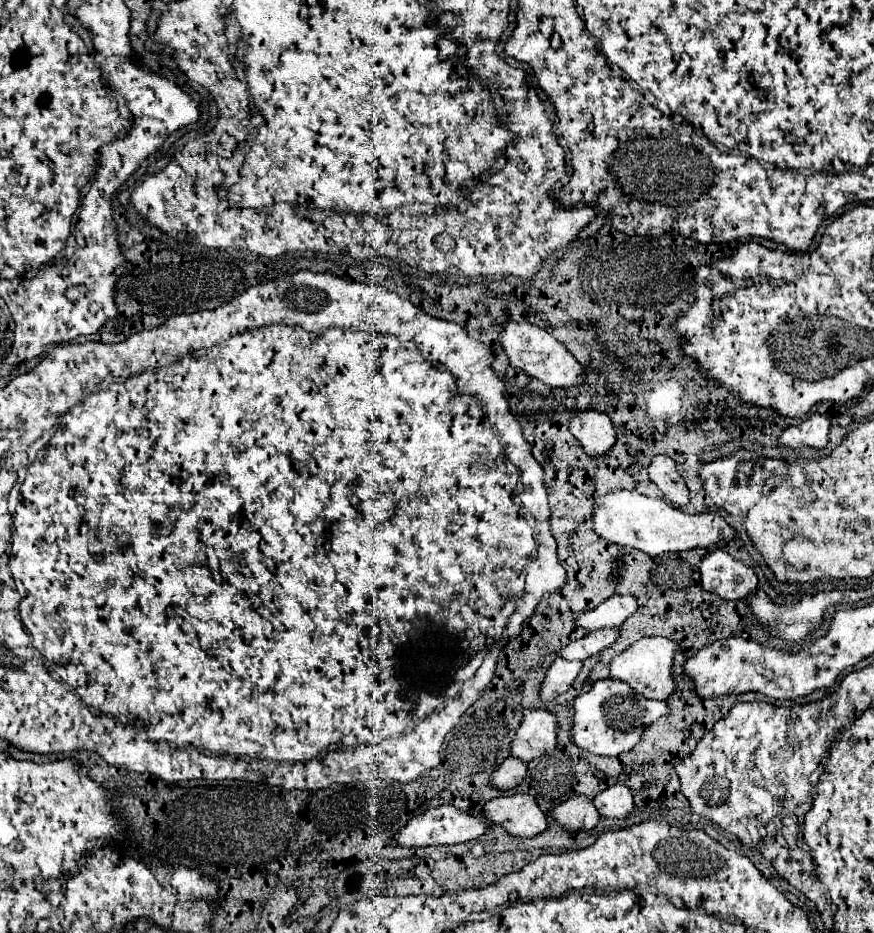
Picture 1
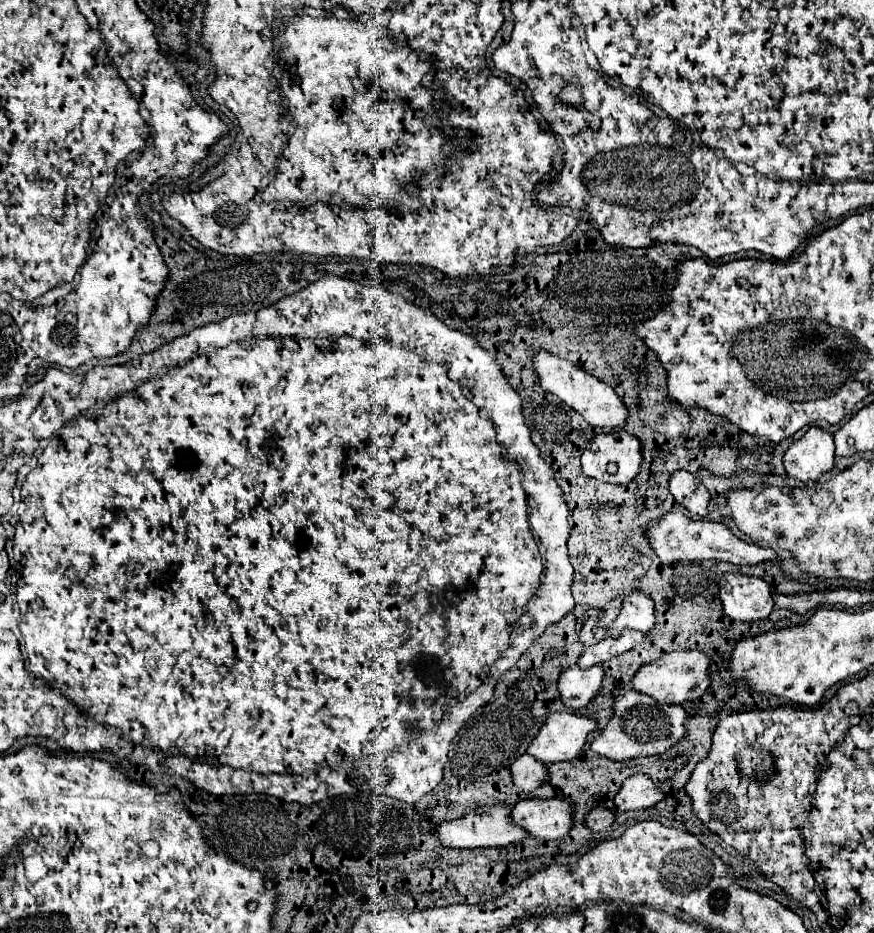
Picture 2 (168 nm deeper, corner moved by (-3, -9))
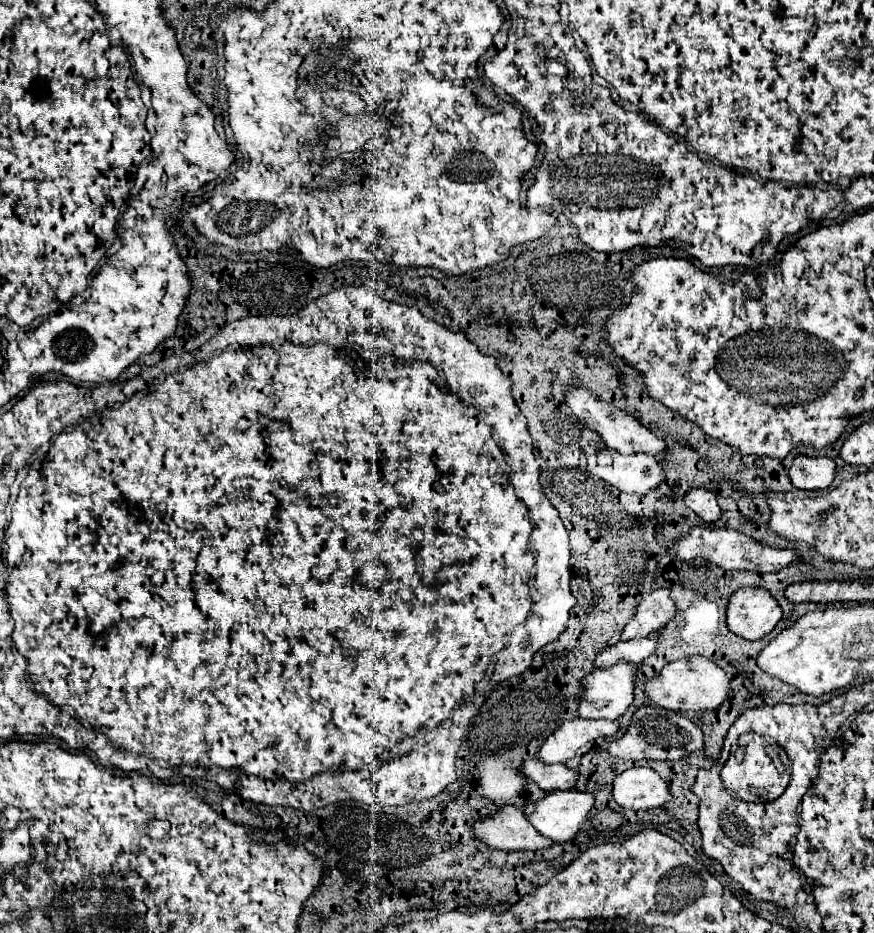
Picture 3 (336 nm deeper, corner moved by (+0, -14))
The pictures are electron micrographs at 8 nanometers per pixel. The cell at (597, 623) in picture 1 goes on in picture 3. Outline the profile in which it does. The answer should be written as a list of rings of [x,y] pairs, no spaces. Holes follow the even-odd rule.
[[[669,588],[653,590],[651,594],[643,596],[635,616],[627,622],[621,640],[631,640],[647,636],[651,632],[659,632],[673,616],[675,616],[675,602],[669,596]]]

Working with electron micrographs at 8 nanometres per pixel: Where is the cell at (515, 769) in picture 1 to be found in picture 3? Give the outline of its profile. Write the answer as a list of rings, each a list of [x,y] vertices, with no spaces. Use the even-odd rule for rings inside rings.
[[[527,760],[521,770],[529,780],[537,782],[543,792],[573,790],[579,778],[579,772],[567,768],[565,764],[545,764],[541,760]]]

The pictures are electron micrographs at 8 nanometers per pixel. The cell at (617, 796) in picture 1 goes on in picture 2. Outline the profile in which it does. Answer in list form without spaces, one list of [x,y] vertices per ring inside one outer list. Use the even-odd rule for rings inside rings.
[[[638,773],[622,783],[622,789],[614,797],[614,807],[616,811],[626,813],[654,807],[660,799],[664,799],[664,793],[646,775]]]

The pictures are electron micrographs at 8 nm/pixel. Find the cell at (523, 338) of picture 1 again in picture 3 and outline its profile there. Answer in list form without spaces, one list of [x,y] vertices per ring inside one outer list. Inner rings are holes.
[[[583,388],[569,390],[567,392],[567,404],[577,414],[577,418],[581,422],[585,422],[587,428],[595,430],[603,438],[607,448],[617,450],[619,454],[639,454],[641,452],[641,454],[661,456],[667,450],[667,444],[659,436],[655,436],[651,430],[643,428],[643,424],[639,424],[639,420],[635,420],[633,416],[627,416],[627,412],[615,408],[613,404],[597,400],[589,390],[583,390]]]

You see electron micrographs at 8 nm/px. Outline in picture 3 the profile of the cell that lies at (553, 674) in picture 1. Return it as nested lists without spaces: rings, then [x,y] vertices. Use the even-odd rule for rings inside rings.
[[[621,662],[609,668],[595,668],[587,680],[583,680],[583,692],[579,702],[581,718],[607,718],[617,720],[633,702],[637,664]]]

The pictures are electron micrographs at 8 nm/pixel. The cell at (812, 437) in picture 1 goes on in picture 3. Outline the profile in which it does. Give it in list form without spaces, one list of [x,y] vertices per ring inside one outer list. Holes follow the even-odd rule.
[[[797,456],[789,470],[789,478],[795,488],[825,490],[835,478],[835,462],[831,458]]]

